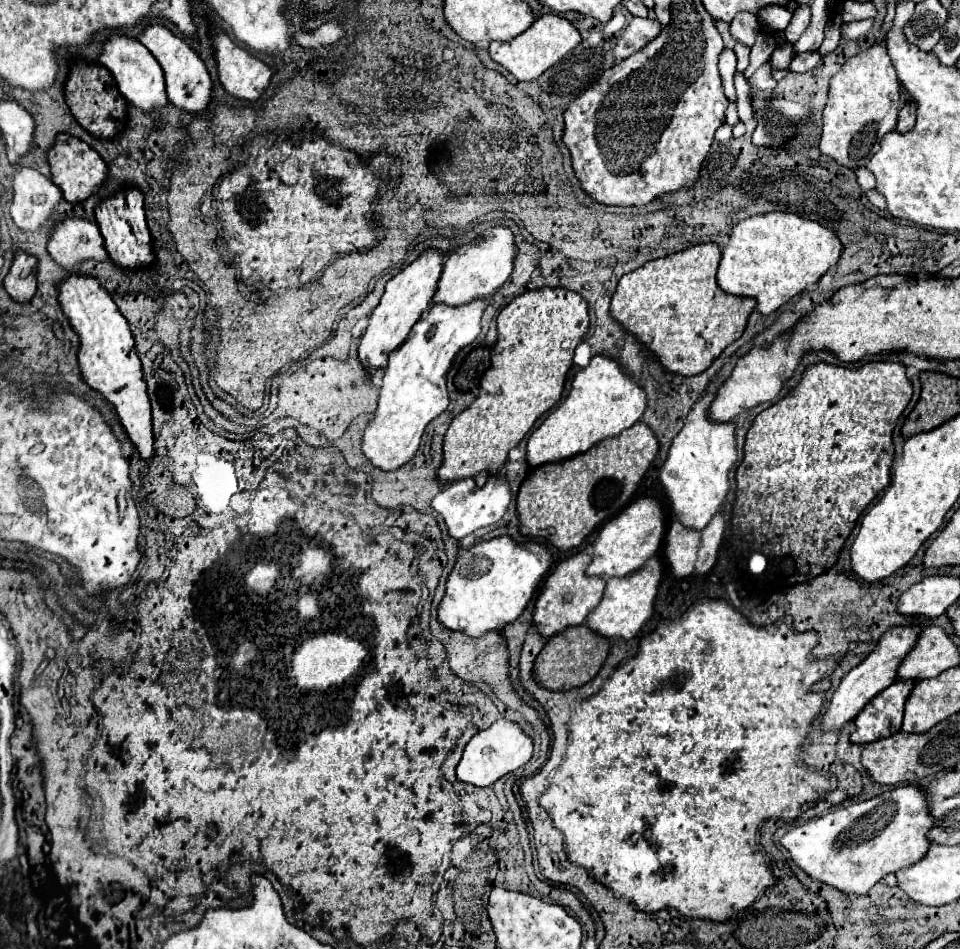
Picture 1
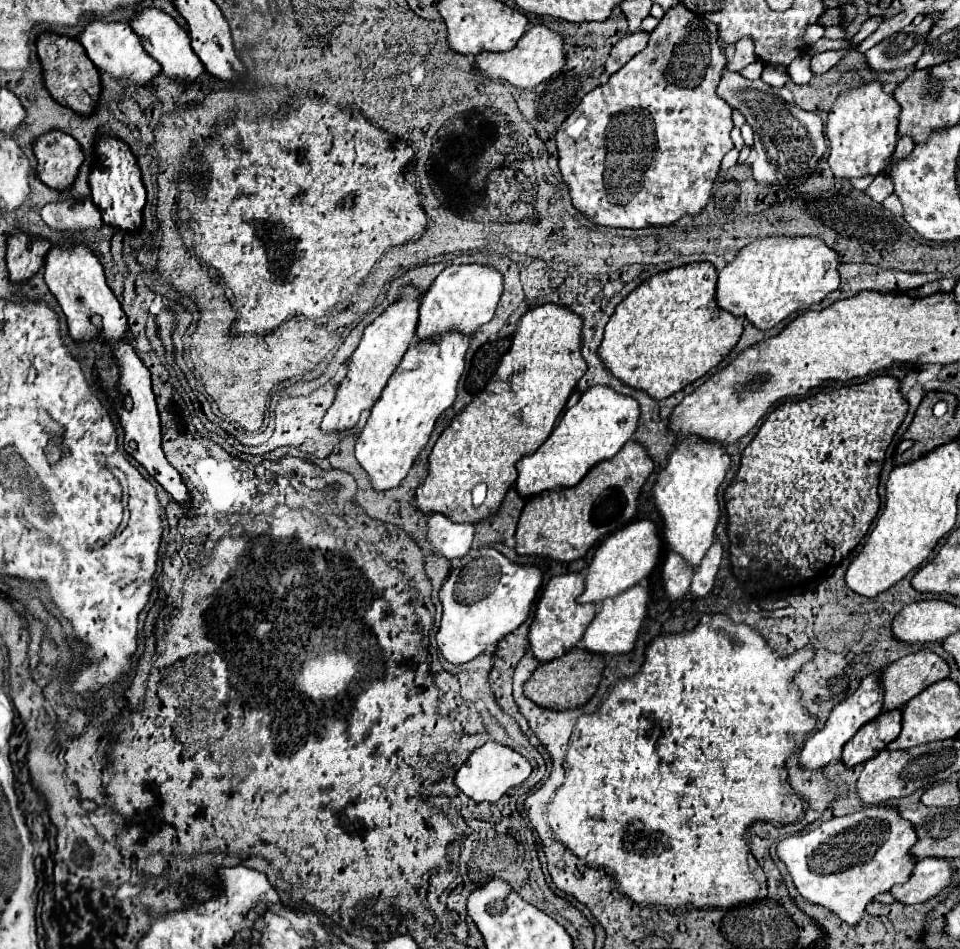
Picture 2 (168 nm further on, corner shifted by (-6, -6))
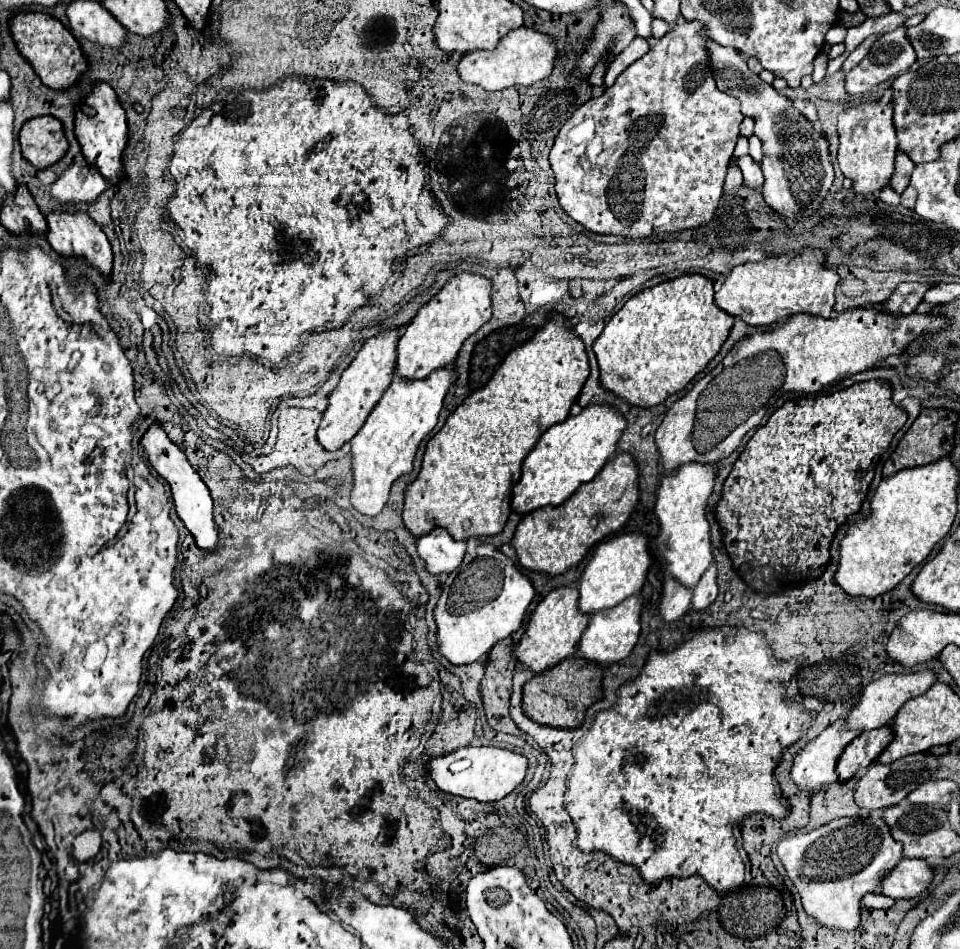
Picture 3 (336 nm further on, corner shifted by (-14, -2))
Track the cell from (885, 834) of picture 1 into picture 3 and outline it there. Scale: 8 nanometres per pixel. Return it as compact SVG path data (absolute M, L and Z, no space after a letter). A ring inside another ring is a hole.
M842 817L834 819L810 833L798 833L778 843L778 857L786 867L788 877L794 881L806 913L818 923L832 929L852 931L860 925L862 897L866 893L882 893L884 877L904 859L902 845L892 837L890 827L882 817Z

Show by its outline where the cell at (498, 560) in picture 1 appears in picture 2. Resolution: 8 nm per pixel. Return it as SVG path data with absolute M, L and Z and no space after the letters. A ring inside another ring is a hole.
M480 547L454 561L438 595L444 611L436 643L446 661L464 665L520 627L530 613L540 583L540 567L516 565L492 547Z

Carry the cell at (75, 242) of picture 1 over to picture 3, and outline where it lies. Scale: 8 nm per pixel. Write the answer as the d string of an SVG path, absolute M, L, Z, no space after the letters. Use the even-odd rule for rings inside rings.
M72 165L62 177L58 177L52 185L52 197L58 203L94 203L106 189L106 181L96 169L84 167L78 169Z

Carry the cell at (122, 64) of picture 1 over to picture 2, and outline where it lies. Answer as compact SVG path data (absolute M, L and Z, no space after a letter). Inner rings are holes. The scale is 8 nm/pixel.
M92 19L86 23L86 27L82 29L78 41L82 43L82 47L86 49L86 55L90 57L90 61L100 69L100 71L108 71L112 73L116 79L118 77L126 77L132 83L138 85L146 85L148 81L152 81L158 73L160 73L160 65L158 61L154 61L142 47L142 43L138 41L136 33L130 29L128 23L120 23L120 21L104 21L104 19Z

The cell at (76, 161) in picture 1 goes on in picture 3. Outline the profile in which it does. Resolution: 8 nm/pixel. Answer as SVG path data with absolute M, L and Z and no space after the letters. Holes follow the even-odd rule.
M54 117L26 121L26 127L22 127L20 133L20 145L24 159L28 159L36 169L48 169L68 153L64 125Z

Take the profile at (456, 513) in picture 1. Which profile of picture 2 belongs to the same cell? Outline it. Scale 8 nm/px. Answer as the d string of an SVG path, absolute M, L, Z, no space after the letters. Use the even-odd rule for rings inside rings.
M434 513L428 517L426 539L432 545L434 555L452 561L468 555L470 543L474 539L474 529L476 525L454 523L454 521L448 521L448 517Z

